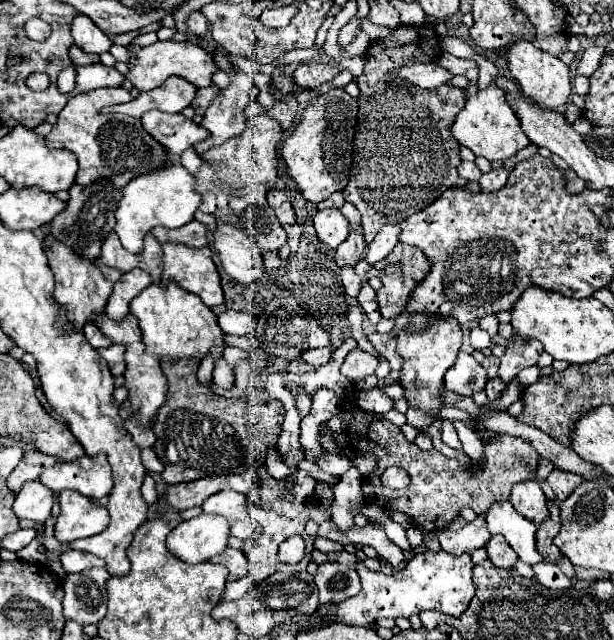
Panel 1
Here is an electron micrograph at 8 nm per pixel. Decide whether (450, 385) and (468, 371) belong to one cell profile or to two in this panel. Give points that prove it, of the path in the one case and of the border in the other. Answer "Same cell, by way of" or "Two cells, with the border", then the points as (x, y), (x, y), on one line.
Same cell, by way of (459, 379)

